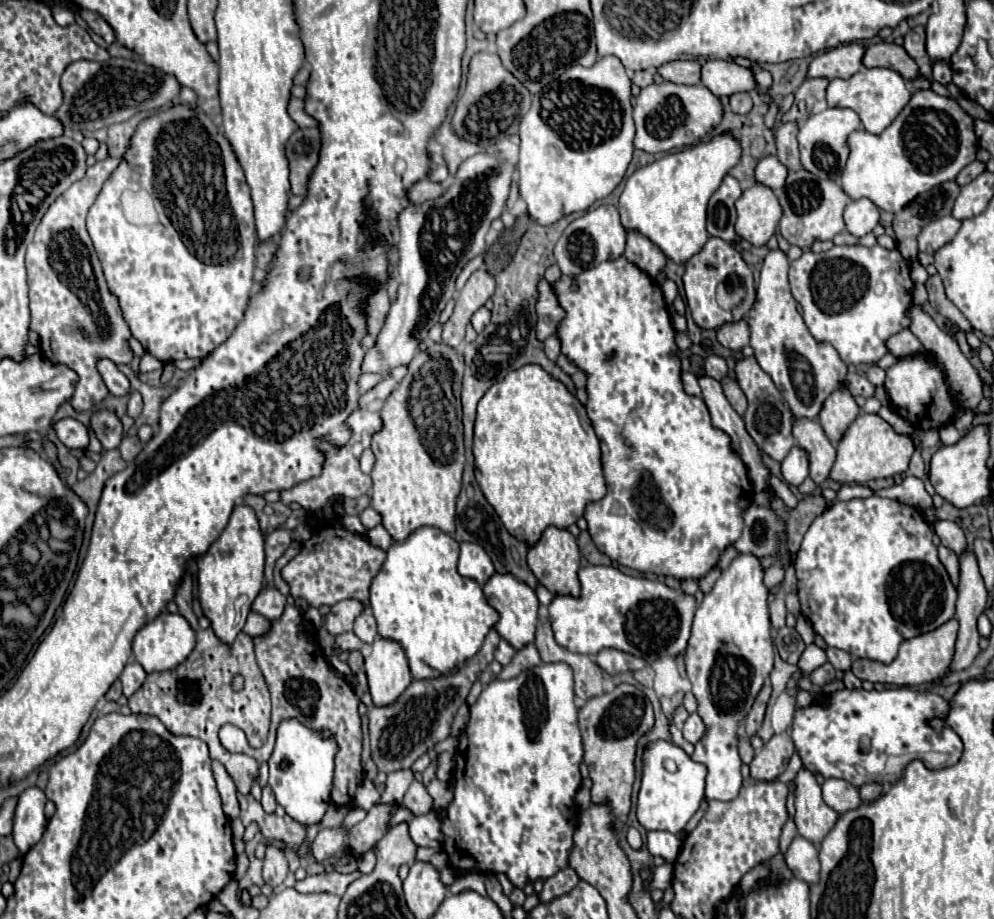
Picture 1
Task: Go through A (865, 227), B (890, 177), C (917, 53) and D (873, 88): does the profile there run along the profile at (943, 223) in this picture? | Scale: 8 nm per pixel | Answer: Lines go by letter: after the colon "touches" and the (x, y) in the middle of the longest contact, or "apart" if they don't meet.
A: apart
B: apart
C: apart
D: apart

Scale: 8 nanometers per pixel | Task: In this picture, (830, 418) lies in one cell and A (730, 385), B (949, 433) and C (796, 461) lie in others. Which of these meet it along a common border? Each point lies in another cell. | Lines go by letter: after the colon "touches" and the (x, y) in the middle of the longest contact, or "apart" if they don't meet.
A: apart
B: apart
C: apart

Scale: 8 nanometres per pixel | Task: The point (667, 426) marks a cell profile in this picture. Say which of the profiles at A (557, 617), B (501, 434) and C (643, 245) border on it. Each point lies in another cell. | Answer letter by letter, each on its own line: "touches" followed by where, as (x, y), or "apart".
A: touches (623, 568)
B: touches (603, 476)
C: touches (639, 268)

